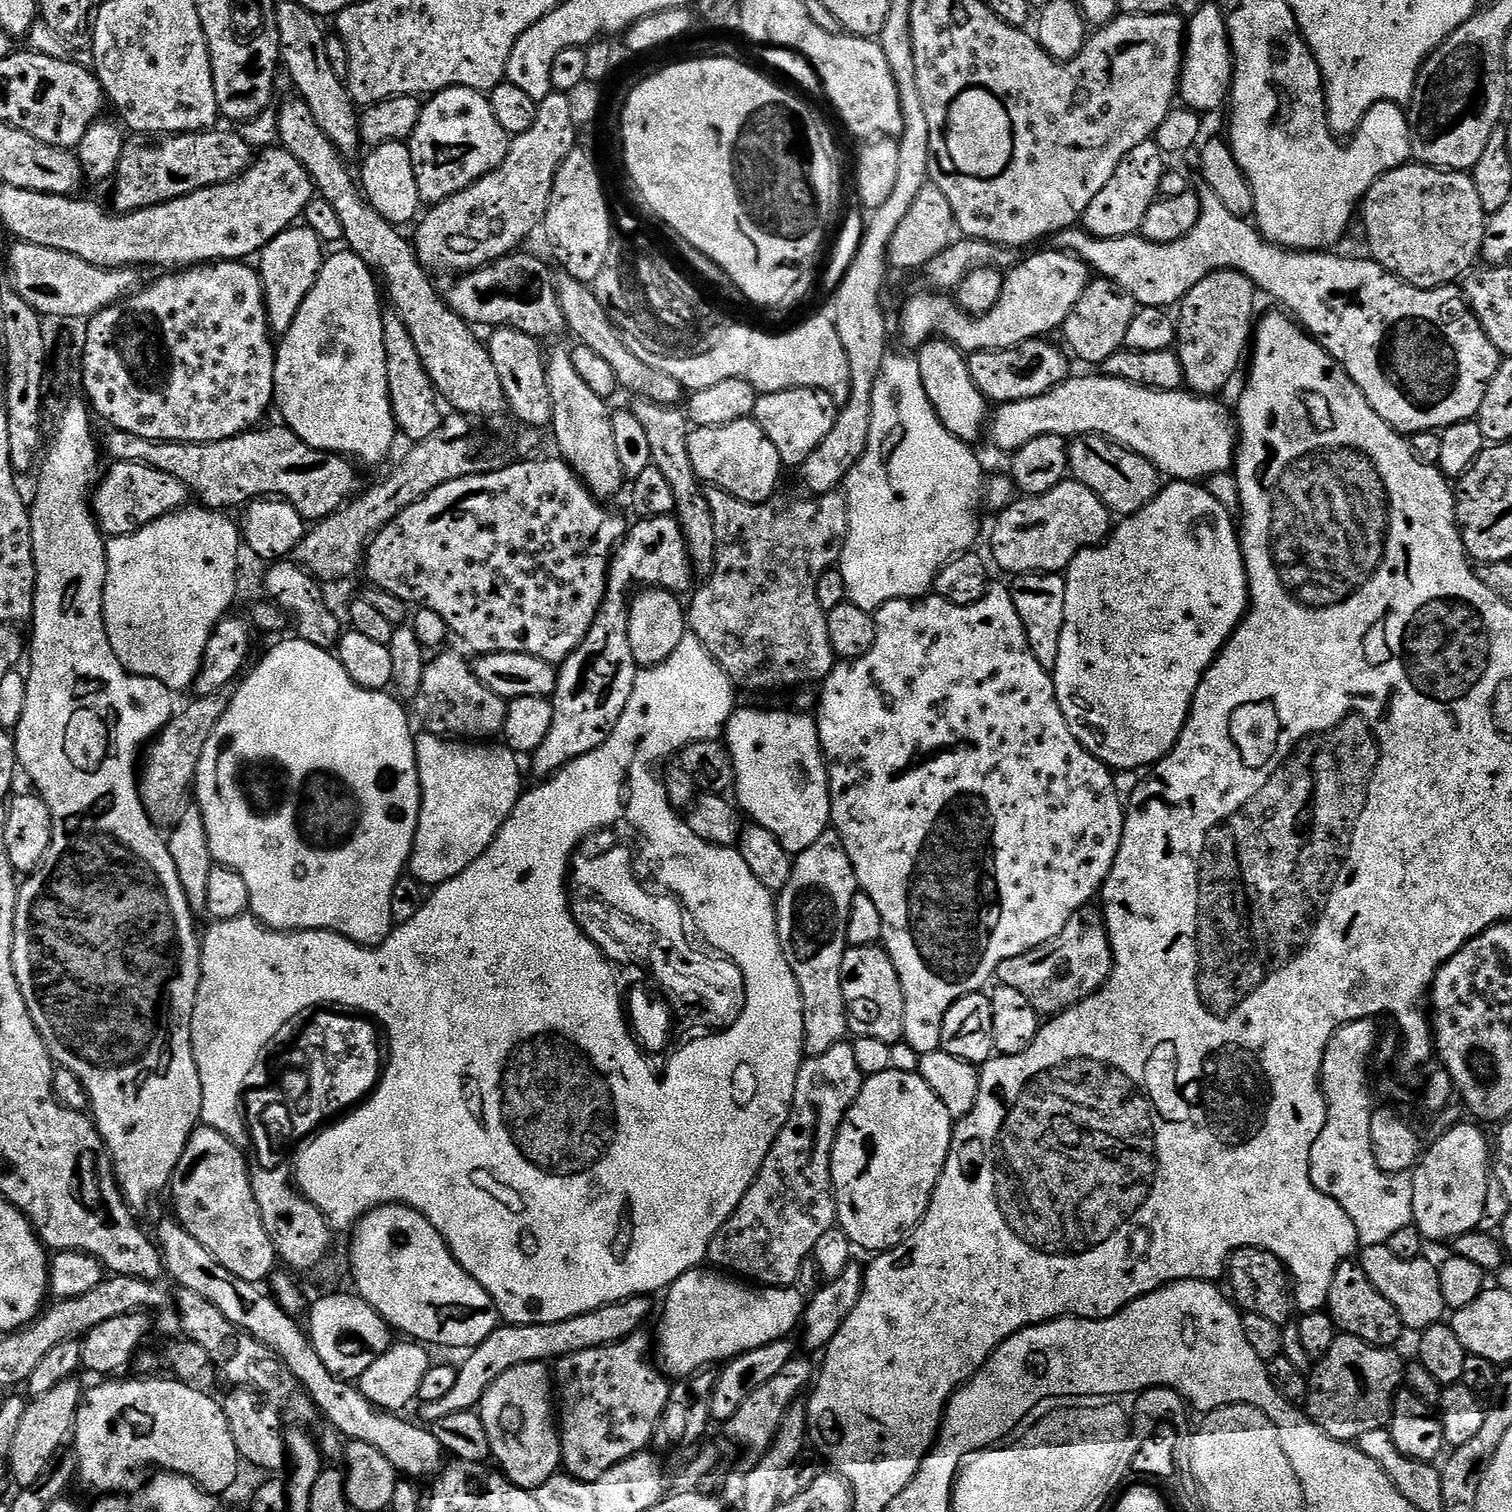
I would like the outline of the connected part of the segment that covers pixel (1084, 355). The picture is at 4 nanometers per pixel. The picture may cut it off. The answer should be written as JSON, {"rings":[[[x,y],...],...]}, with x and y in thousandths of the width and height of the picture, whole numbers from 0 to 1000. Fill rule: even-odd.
{"rings":[[[729,184],[723,185],[718,189],[716,197],[713,197],[710,205],[704,214],[702,222],[706,224],[706,229],[710,235],[712,232],[713,237],[718,238],[722,242],[726,242],[731,237],[734,237],[734,234],[743,230],[745,218],[747,218],[747,213],[752,205],[751,198],[745,194],[745,192],[742,192],[741,188]]]}

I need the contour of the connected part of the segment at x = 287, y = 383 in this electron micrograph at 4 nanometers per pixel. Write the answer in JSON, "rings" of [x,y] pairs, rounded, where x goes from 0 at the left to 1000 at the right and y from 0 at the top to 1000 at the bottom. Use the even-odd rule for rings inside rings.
{"rings":[[[231,165],[227,166],[222,167],[220,169],[219,167],[215,171],[213,179],[209,182],[208,192],[205,192],[205,194],[202,194],[202,200],[200,200],[200,202],[197,205],[197,210],[194,210],[194,216],[192,216],[190,220],[185,226],[183,231],[183,244],[181,245],[181,255],[183,256],[181,267],[183,271],[185,269],[185,275],[188,277],[186,278],[189,282],[197,290],[200,290],[200,292],[202,292],[206,296],[210,296],[214,299],[224,299],[226,302],[235,303],[239,308],[240,308],[239,306],[251,307],[259,300],[259,296],[262,294],[262,288],[263,289],[262,274],[259,271],[259,264],[257,260],[255,229],[254,228],[254,206],[253,203],[251,204],[253,193],[250,190],[249,183],[246,178],[242,176],[242,173],[239,173],[239,171],[237,171]]]}

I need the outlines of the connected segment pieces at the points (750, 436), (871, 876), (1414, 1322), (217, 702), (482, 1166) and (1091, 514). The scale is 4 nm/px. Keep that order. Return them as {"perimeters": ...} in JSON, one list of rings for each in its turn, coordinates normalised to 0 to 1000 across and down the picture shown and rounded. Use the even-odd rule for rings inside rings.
{"perimeters":[[[[495,276],[483,279],[480,282],[458,282],[455,286],[456,306],[466,321],[482,325],[495,333],[505,333],[511,330],[517,308],[512,292],[504,287],[500,278]]],[[[654,388],[653,392],[642,401],[629,399],[618,393],[604,397],[589,397],[580,402],[578,407],[578,427],[575,427],[570,435],[556,437],[551,440],[550,445],[544,450],[538,473],[542,495],[548,506],[550,547],[554,554],[557,554],[560,565],[562,565],[568,589],[573,591],[581,604],[583,604],[583,626],[589,636],[591,636],[591,642],[594,642],[597,660],[599,663],[597,690],[601,690],[606,699],[610,699],[622,695],[623,676],[626,668],[628,668],[634,660],[649,655],[665,634],[673,634],[673,631],[679,631],[682,627],[702,618],[702,612],[708,610],[710,604],[726,595],[742,557],[745,534],[736,521],[736,509],[719,497],[713,488],[710,488],[700,467],[696,445],[687,440],[687,435],[684,435],[681,430],[676,409],[673,409],[673,403],[671,403],[671,396],[666,388]]],[[[916,823],[903,823],[899,827],[898,835],[909,853],[925,866],[929,879],[940,881],[956,871],[954,869],[956,869],[957,865],[954,858],[952,838],[949,835],[941,831],[927,833],[922,831]]],[[[150,452],[142,459],[128,462],[128,466],[124,466],[122,468],[121,466],[114,473],[113,478],[106,484],[104,484],[97,493],[98,501],[96,503],[95,501],[91,521],[93,527],[95,528],[95,535],[104,546],[117,545],[119,539],[125,534],[126,522],[130,515],[134,496],[136,496],[136,491],[139,485],[142,485],[142,480],[144,480],[147,472],[149,472],[154,457],[154,453]]],[[[452,420],[451,425],[448,425],[448,430],[446,430],[440,438],[421,444],[417,464],[403,488],[401,488],[396,496],[385,499],[385,501],[378,503],[370,511],[355,518],[357,519],[355,521],[350,524],[349,522],[325,560],[314,571],[308,573],[306,578],[298,581],[294,585],[288,585],[279,603],[271,607],[271,610],[261,612],[259,617],[251,624],[235,624],[223,616],[184,616],[175,614],[166,604],[154,608],[142,609],[140,612],[141,614],[134,619],[132,651],[127,671],[128,702],[134,713],[132,739],[134,745],[149,749],[157,755],[161,755],[161,751],[161,753],[163,751],[163,736],[159,733],[159,717],[163,716],[163,713],[167,711],[167,704],[171,702],[172,698],[173,701],[184,681],[187,681],[187,679],[189,679],[189,676],[197,671],[204,667],[210,667],[212,664],[229,663],[229,665],[240,665],[248,669],[251,675],[254,675],[254,677],[257,677],[257,680],[259,680],[259,709],[257,709],[257,714],[254,714],[251,725],[246,727],[246,730],[243,730],[241,735],[233,738],[230,743],[219,745],[209,757],[202,759],[194,771],[196,785],[205,796],[210,798],[220,813],[235,813],[241,803],[254,796],[268,796],[270,799],[276,799],[283,806],[284,811],[292,816],[306,840],[308,840],[308,843],[311,843],[313,848],[316,848],[316,851],[324,856],[325,862],[331,867],[331,874],[334,876],[372,874],[411,858],[438,855],[444,852],[446,847],[451,845],[451,843],[457,839],[464,838],[468,833],[468,825],[472,816],[475,816],[483,803],[485,803],[488,795],[491,795],[493,787],[496,787],[504,769],[507,769],[509,758],[512,758],[517,745],[520,745],[520,739],[524,733],[525,718],[528,716],[528,708],[533,700],[530,657],[515,620],[512,591],[507,589],[507,586],[499,581],[499,575],[493,573],[493,567],[491,567],[489,562],[467,557],[462,554],[459,549],[456,549],[454,542],[444,534],[438,515],[431,511],[431,505],[429,503],[439,503],[444,499],[446,501],[459,489],[476,489],[488,466],[486,459],[483,448],[469,433],[466,425],[461,421]],[[409,542],[419,545],[426,552],[427,557],[434,561],[434,577],[442,581],[441,589],[451,597],[459,614],[460,610],[461,615],[466,618],[465,624],[480,626],[482,631],[487,632],[487,638],[492,640],[491,665],[483,676],[467,677],[463,672],[456,669],[452,675],[447,673],[446,669],[454,669],[454,667],[448,668],[447,666],[442,669],[440,685],[444,687],[446,696],[450,696],[450,698],[447,698],[447,701],[440,701],[442,707],[440,710],[443,710],[443,713],[437,718],[433,714],[437,712],[435,706],[426,706],[426,704],[423,704],[425,693],[423,690],[415,688],[413,677],[410,677],[410,664],[407,664],[407,651],[405,651],[405,643],[402,643],[399,636],[393,634],[393,630],[386,622],[386,619],[381,616],[374,603],[377,572],[382,565],[381,560],[391,550],[402,548]]],[[[704,316],[697,324],[692,324],[692,327],[670,330],[658,343],[655,372],[669,380],[703,379],[716,362],[730,359],[737,349],[737,341],[733,335],[720,323],[708,316]]]]}

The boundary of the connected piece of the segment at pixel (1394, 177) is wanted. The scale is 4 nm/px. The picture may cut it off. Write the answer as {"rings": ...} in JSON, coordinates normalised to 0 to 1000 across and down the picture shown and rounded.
{"rings":[[[930,108],[927,111],[914,115],[909,123],[906,123],[901,133],[901,146],[901,143],[902,156],[907,166],[905,167],[907,171],[936,190],[962,188],[966,183],[974,179],[977,174],[976,172],[979,171],[983,141],[980,131],[978,130],[978,126],[971,114],[959,114],[956,111],[946,111],[944,108]]]}

